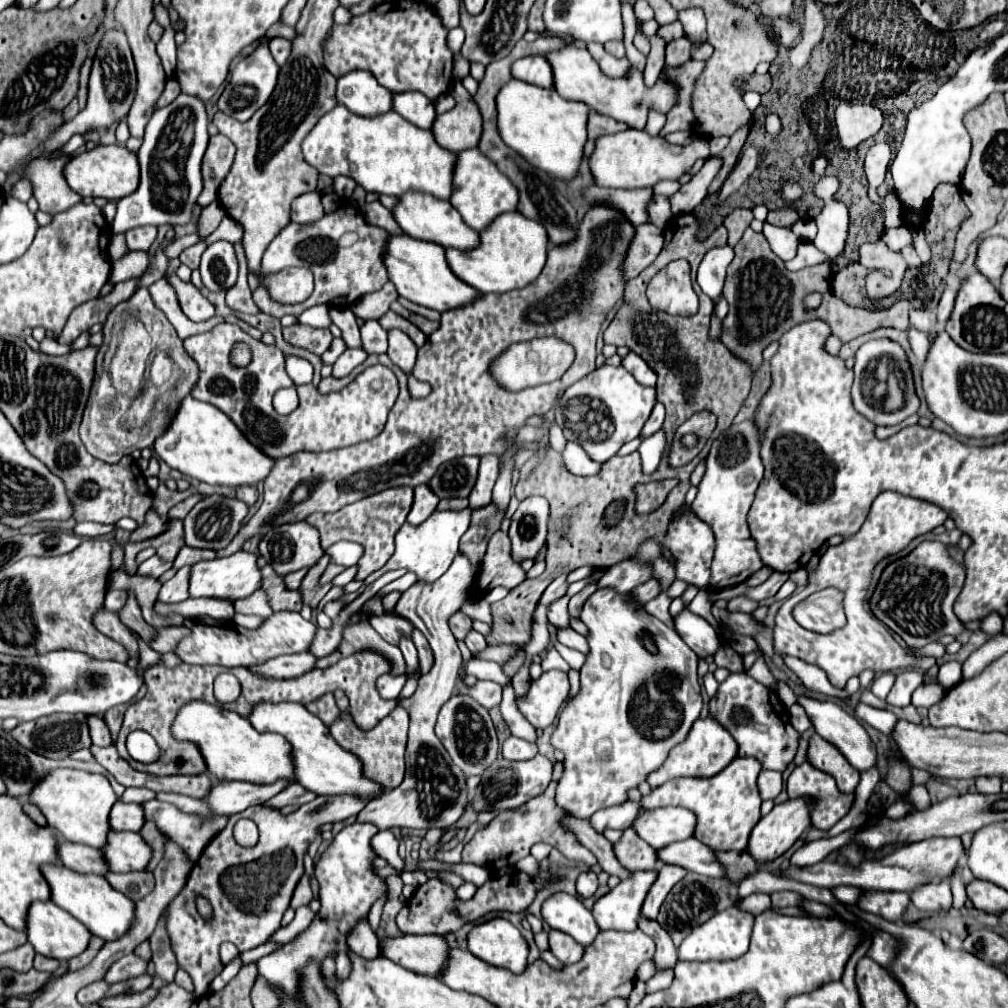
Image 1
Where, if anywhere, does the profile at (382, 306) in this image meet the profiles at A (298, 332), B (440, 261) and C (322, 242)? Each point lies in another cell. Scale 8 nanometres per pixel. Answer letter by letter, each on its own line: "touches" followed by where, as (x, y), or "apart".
A: apart
B: touches (395, 287)
C: touches (369, 292)

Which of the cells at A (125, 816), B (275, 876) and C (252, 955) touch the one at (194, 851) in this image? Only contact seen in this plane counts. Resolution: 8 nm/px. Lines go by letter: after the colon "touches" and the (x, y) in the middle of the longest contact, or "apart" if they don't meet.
A: touches (144, 813)
B: touches (211, 839)
C: apart

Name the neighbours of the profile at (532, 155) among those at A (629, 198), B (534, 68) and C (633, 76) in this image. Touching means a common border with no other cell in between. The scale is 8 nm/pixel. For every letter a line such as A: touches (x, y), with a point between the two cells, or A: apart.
A: apart
B: touches (532, 83)
C: touches (572, 100)

